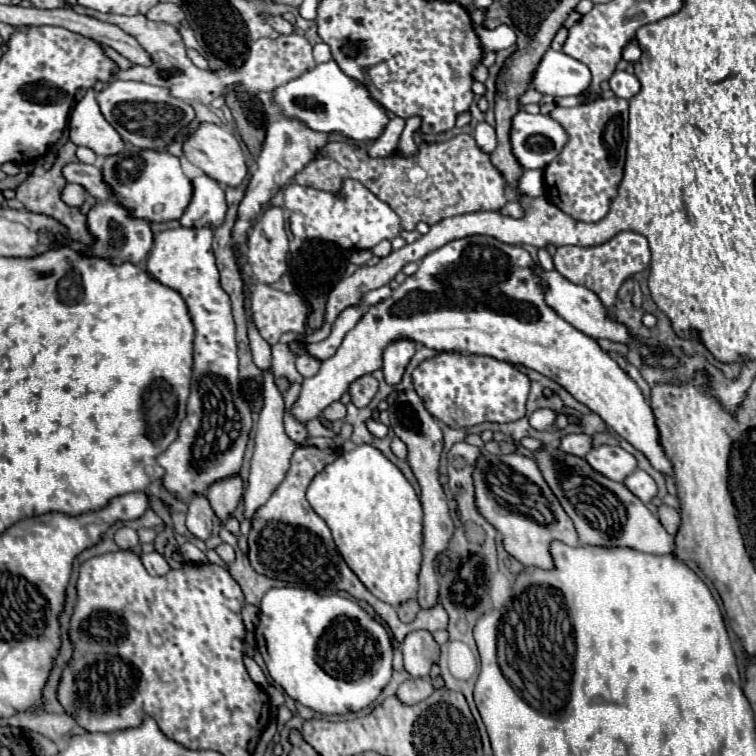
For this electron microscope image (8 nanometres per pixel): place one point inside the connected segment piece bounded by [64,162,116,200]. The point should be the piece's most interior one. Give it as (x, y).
(90, 177)

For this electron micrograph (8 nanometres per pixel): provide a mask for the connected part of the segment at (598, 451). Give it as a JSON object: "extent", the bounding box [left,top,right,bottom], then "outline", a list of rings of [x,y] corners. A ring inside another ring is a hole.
{"extent":[586,446,638,482],"outline":[[[620,446],[592,448],[586,454],[586,460],[590,462],[590,466],[596,472],[604,474],[610,480],[618,480],[618,482],[622,482],[626,476],[630,476],[638,468],[636,458],[630,452],[626,452],[624,448],[620,448]]]}

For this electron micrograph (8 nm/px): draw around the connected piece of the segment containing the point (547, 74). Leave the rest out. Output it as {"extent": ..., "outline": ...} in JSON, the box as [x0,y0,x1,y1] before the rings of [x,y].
{"extent":[534,50,590,96],"outline":[[[548,50],[534,70],[534,90],[550,96],[578,96],[590,86],[590,70],[564,52]]]}

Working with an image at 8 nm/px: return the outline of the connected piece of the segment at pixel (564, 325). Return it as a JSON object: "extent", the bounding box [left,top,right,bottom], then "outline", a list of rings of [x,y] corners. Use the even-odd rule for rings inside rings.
{"extent":[292,236,674,478],"outline":[[[470,236],[462,240],[448,242],[446,246],[430,252],[422,262],[414,276],[408,276],[394,294],[372,306],[362,320],[344,336],[340,348],[336,354],[322,362],[322,368],[316,376],[304,378],[300,396],[292,408],[294,416],[300,422],[308,422],[310,418],[318,418],[318,414],[330,406],[332,402],[340,400],[340,396],[348,390],[348,386],[374,370],[382,366],[382,352],[386,344],[398,338],[412,338],[428,348],[440,350],[440,352],[462,352],[462,354],[482,354],[492,356],[496,360],[504,362],[516,362],[524,364],[528,368],[538,370],[540,374],[552,378],[556,384],[560,384],[564,390],[568,390],[578,402],[588,406],[592,412],[596,412],[616,434],[620,434],[626,442],[630,442],[638,452],[642,452],[650,464],[664,476],[674,478],[672,462],[666,456],[662,444],[660,444],[660,432],[656,426],[654,412],[650,404],[646,402],[642,390],[638,384],[596,344],[594,338],[586,336],[584,332],[578,332],[572,324],[562,320],[546,302],[542,296],[542,290],[538,286],[538,278],[530,270],[530,264],[534,260],[522,246],[512,246],[498,242],[490,236]],[[468,252],[492,252],[488,258],[468,258]]]}

